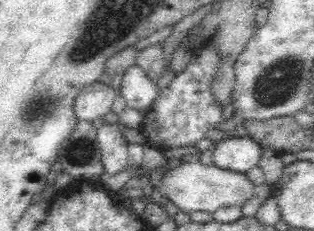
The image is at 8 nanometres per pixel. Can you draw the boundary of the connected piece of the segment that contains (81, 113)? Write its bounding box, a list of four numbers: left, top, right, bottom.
[73,82,115,121]

